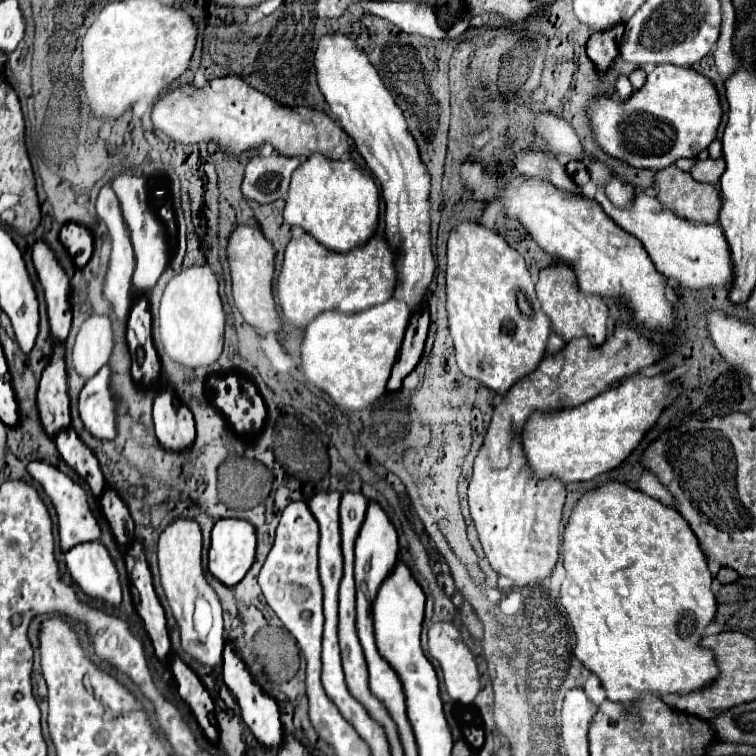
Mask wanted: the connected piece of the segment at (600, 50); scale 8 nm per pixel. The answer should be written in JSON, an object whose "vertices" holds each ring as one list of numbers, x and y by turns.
{"vertices":[[623,23,615,25,609,31,595,33,587,43,587,57,593,61,599,73,605,73,613,67,613,61,619,55,619,43,623,39]]}

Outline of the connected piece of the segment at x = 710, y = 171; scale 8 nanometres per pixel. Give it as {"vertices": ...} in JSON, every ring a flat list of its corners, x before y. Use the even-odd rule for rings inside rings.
{"vertices":[[695,159,695,165,689,169,691,177,699,183,717,183,721,173,725,171,725,161,723,159]]}

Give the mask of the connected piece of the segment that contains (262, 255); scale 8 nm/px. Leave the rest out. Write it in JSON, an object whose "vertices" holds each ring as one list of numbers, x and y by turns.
{"vertices":[[237,225,229,239,227,259,229,259,229,267,231,267,235,307,241,311,243,319,257,331,281,333,281,319,277,315,275,299,273,299,273,273,275,273,273,245,263,237,259,227]]}

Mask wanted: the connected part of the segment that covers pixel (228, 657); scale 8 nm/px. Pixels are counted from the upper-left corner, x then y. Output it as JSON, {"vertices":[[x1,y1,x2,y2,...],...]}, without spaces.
{"vertices":[[225,639,225,649,223,649,223,679,227,683,227,687,231,689,231,693,235,695,239,707,241,707,241,715,243,721,247,723,247,727,251,729,251,733,255,735,255,739,263,745,263,747,273,747,277,749,283,741,283,725,279,721,279,707,277,701,269,695,263,693,263,689,255,683,253,675,249,673,245,661,241,659,241,655,235,651,233,643,229,639]]}

